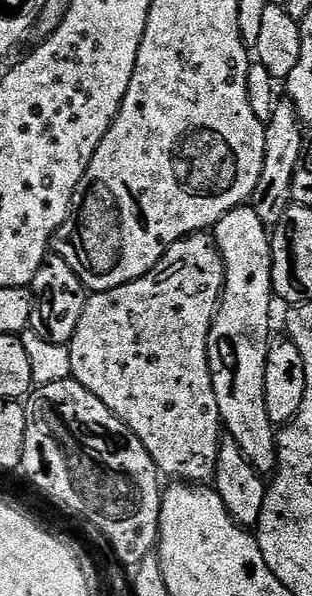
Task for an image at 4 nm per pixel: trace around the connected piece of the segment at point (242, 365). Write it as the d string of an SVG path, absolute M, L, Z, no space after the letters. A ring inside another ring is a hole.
M249 205L234 207L213 228L223 258L223 295L209 333L207 360L217 393L217 409L226 434L245 453L249 465L267 477L277 461L276 424L265 409L265 365L271 335L271 237L269 228Z

